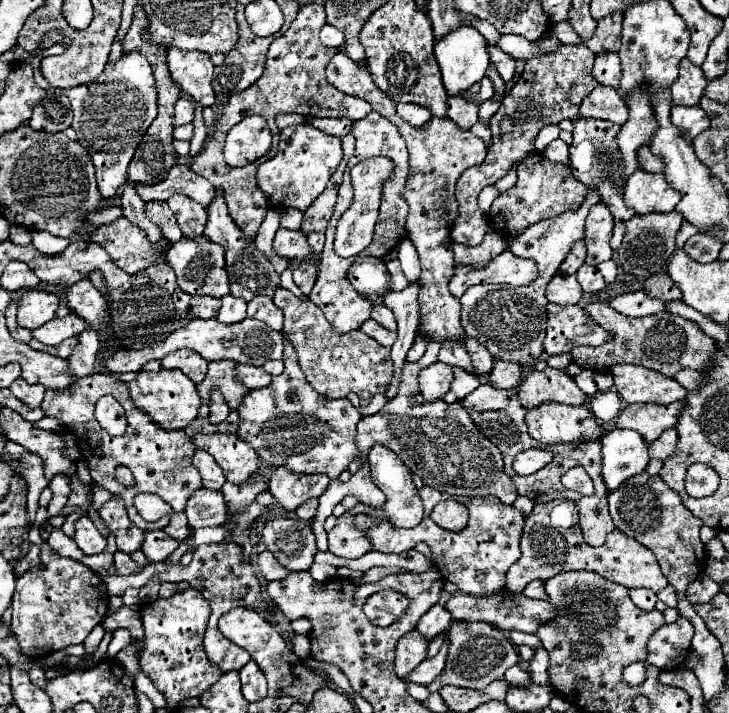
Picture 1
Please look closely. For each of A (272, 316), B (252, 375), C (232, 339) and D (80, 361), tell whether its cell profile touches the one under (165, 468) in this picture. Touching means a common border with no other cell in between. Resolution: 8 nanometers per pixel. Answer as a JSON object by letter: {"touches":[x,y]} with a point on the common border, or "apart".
{"A":"apart","B":"apart","C":{"touches":[110,372]},"D":{"touches":[88,374]}}

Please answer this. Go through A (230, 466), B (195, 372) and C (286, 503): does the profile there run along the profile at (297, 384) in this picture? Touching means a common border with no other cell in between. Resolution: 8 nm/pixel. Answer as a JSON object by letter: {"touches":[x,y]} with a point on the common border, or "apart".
{"A":{"touches":[252,448]},"B":"apart","C":{"touches":[303,473]}}

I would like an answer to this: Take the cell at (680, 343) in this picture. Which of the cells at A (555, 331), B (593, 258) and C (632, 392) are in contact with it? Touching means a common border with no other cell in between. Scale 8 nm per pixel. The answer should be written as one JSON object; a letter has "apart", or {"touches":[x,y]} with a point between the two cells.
{"A":{"touches":[601,328]},"B":"apart","C":{"touches":[644,367]}}

